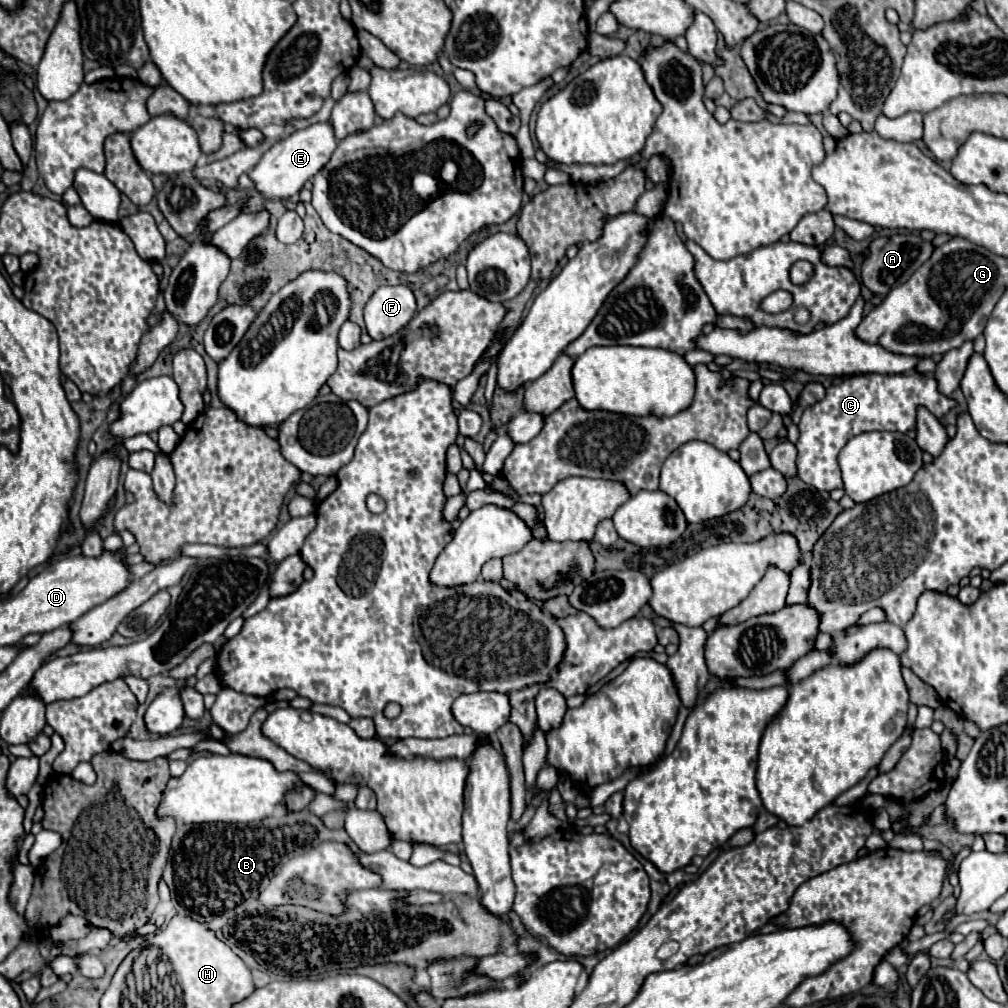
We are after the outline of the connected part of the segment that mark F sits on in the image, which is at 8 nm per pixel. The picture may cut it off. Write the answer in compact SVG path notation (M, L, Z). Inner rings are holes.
M408 285L378 287L364 307L364 321L372 339L384 339L402 329L416 311L416 297Z

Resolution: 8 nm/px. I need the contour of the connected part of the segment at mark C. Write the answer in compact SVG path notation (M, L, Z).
M922 373L912 375L864 374L844 379L836 387L826 389L826 397L804 409L798 429L798 477L818 491L842 489L838 453L848 439L866 431L912 431L916 429L918 407L926 407L934 417L942 419L958 403L938 391L938 381Z

